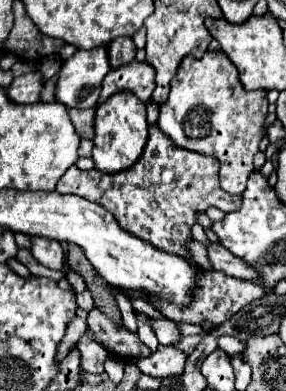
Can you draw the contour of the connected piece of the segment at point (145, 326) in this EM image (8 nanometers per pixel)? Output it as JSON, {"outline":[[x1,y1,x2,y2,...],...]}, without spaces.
{"outline":[[136,311,136,319,138,319,138,335,140,335,142,343,146,343,150,347,150,351,156,351,158,339,156,339,156,333,150,325,152,319,146,313,140,313,140,311]]}

